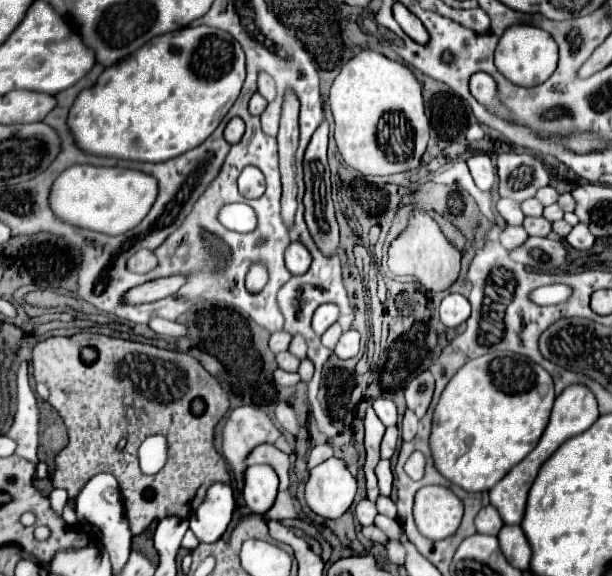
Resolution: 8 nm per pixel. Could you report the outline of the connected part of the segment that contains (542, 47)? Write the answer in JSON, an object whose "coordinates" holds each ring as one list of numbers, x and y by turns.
{"coordinates":[[511,25,505,29,499,45,495,49,495,65,497,69,515,85,535,87,551,77,557,67,557,43,553,37,533,25]]}

